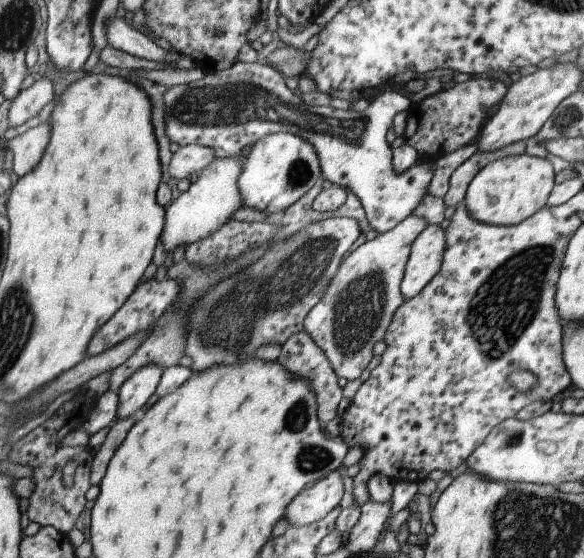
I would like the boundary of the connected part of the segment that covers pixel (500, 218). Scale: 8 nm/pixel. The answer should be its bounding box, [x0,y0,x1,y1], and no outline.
[463,154,555,225]

